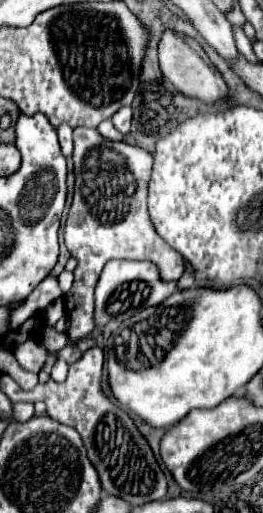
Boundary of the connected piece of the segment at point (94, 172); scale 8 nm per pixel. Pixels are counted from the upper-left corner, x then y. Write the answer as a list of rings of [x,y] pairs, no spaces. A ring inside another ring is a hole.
[[[75,128],[75,194],[65,222],[65,246],[71,258],[77,260],[75,280],[65,296],[65,310],[69,316],[67,338],[71,344],[89,336],[95,330],[93,322],[93,290],[103,266],[113,260],[149,260],[155,262],[163,280],[179,280],[185,270],[185,260],[177,250],[165,246],[165,240],[153,230],[147,212],[149,174],[153,156],[145,150],[103,138],[95,128]]]

